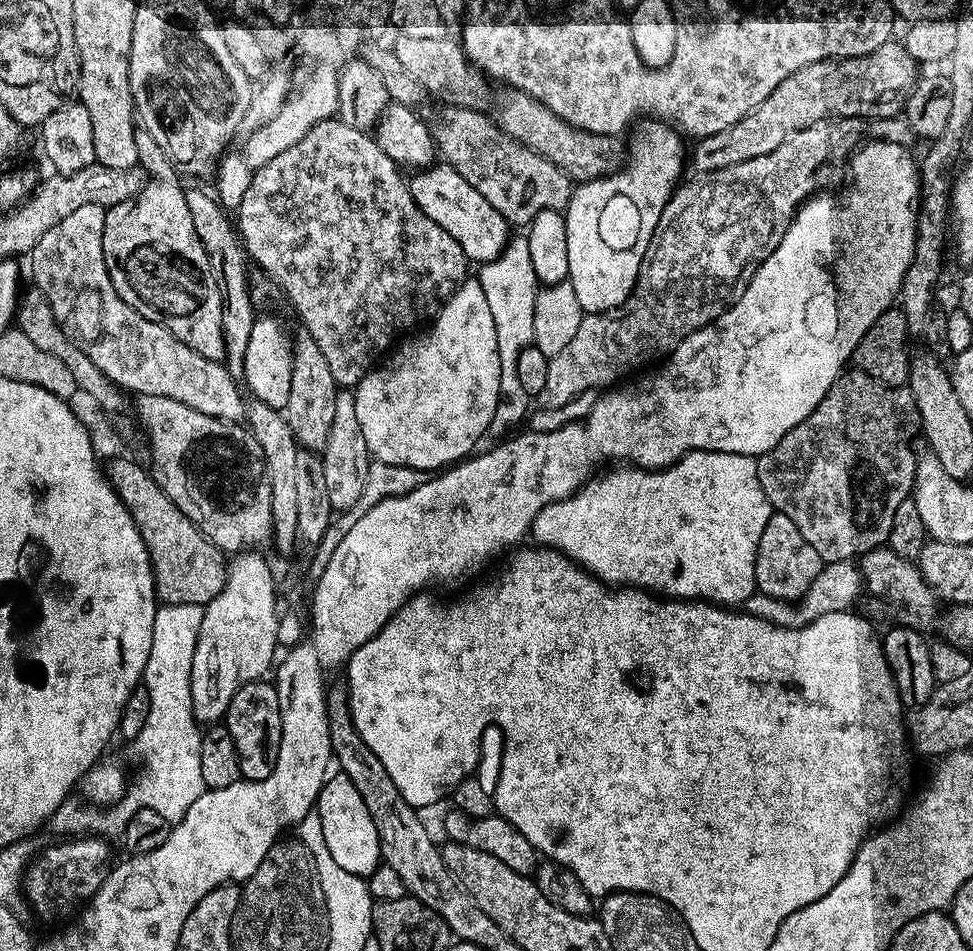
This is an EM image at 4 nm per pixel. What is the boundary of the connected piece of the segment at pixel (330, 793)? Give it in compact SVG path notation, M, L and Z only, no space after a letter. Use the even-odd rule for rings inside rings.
M341 771L329 775L318 794L314 810L318 818L322 818L318 835L326 842L328 856L334 858L334 862L342 866L342 870L355 876L369 877L382 863L378 829L374 826L374 818L370 818L370 810L366 810L366 802L362 802L362 794L358 794L354 782L350 782L350 778Z

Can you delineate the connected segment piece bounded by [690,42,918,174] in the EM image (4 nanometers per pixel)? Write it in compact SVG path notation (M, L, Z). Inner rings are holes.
M889 42L878 46L878 50L870 50L870 54L862 54L845 60L823 60L810 66L802 66L802 70L794 70L786 82L781 82L774 89L774 94L762 102L750 114L746 114L734 126L726 130L718 130L718 134L699 137L695 141L696 149L690 152L690 168L699 174L726 170L726 166L738 166L738 162L750 162L750 158L762 158L762 154L770 154L770 150L778 150L786 138L798 134L798 130L806 130L823 120L843 118L845 120L890 120L903 113L910 94L918 83L918 65L916 59L904 48L903 43Z

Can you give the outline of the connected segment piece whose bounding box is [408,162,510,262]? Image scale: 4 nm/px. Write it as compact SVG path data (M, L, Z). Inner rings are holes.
M436 162L430 168L419 169L413 176L416 177L408 180L408 189L414 202L426 218L438 222L438 226L442 226L442 230L462 246L469 261L483 262L500 256L510 239L508 220L494 210L494 206L490 206L490 202L486 202L486 198L482 198L482 194L478 194L462 174L458 174L458 170L449 164Z

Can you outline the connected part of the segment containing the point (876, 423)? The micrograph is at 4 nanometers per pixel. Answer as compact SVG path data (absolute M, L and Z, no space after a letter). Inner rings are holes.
M845 370L805 420L798 422L778 446L755 457L758 482L769 504L798 526L802 538L818 550L821 561L855 561L870 550L887 545L894 510L913 495L918 452L912 449L912 443L920 435L918 406L908 387L891 388L865 372Z

